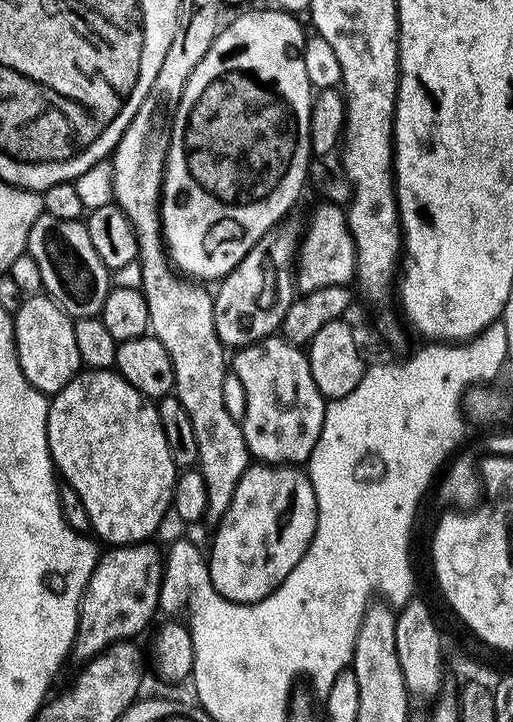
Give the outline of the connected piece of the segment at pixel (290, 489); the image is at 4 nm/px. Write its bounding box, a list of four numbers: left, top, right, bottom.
[207,462,316,604]

